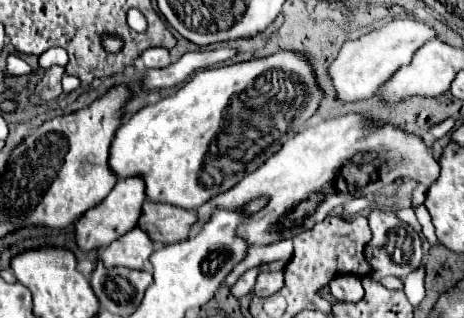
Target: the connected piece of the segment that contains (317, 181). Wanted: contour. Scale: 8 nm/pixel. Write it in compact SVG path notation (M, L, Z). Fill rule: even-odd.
M357 114L335 116L305 128L285 142L281 150L267 158L253 174L247 174L233 186L233 190L199 206L195 210L197 222L193 224L193 232L201 228L201 222L213 218L213 210L241 210L241 206L253 198L269 198L261 214L253 214L253 218L241 222L241 238L245 238L249 246L273 244L285 238L295 238L313 228L335 208L345 206L353 198L371 196L401 176L413 178L429 188L437 180L437 174L439 164L435 162L431 148L417 136L391 124L373 128Z

